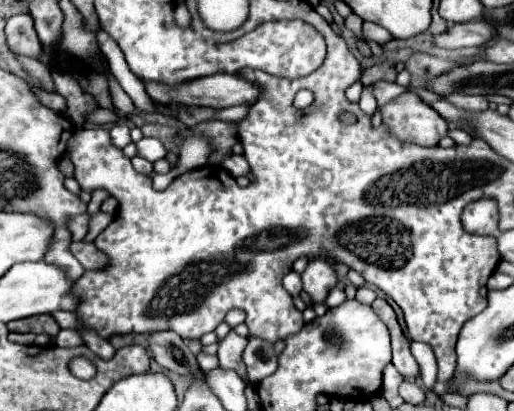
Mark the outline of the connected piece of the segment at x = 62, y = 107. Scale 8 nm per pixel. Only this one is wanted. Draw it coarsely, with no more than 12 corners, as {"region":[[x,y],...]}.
{"region":[[32,87],[42,105],[64,113],[67,102],[58,93]]}

